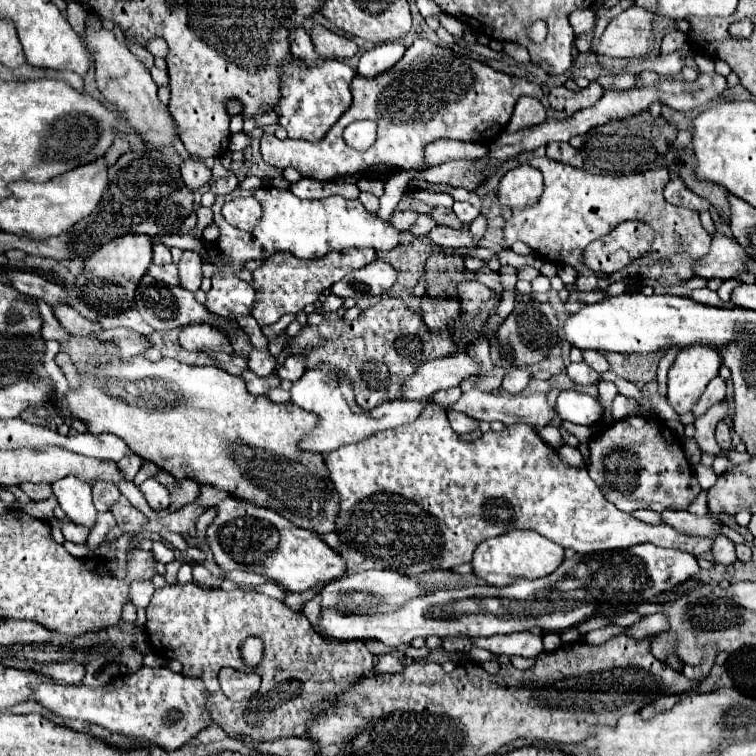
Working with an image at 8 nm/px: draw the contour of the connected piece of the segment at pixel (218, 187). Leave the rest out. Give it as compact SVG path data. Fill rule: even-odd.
M230 175L230 177L222 177L222 179L216 179L210 187L210 191L218 197L218 195L228 195L230 191L234 191L238 187L238 179L236 175Z

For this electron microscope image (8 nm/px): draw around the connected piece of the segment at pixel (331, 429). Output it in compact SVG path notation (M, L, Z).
M318 363L314 369L306 369L304 375L292 385L290 389L292 401L318 415L320 423L318 427L300 443L302 449L306 451L314 451L320 455L326 455L342 445L350 445L350 443L358 443L378 431L384 429L392 429L398 425L408 425L412 423L424 409L422 401L408 401L408 399L400 399L400 401L388 401L382 403L378 407L374 407L372 411L364 411L362 407L358 407L356 403L354 389L352 383L344 377L340 379L338 371L330 365L330 363Z

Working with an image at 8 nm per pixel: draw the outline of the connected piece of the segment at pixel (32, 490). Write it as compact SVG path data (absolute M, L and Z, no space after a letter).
M24 483L24 485L20 485L20 489L22 489L32 501L44 501L44 499L48 499L48 497L52 495L48 483L38 483L38 485L34 485L34 483Z

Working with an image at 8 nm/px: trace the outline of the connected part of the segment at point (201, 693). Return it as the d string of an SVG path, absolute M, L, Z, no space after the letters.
M142 667L136 673L116 679L108 689L106 687L90 689L86 685L42 683L32 695L32 699L66 719L98 723L110 729L112 733L146 737L148 743L156 743L166 751L180 749L212 723L206 705L208 691L202 679L174 673L168 667L158 667L158 669Z

